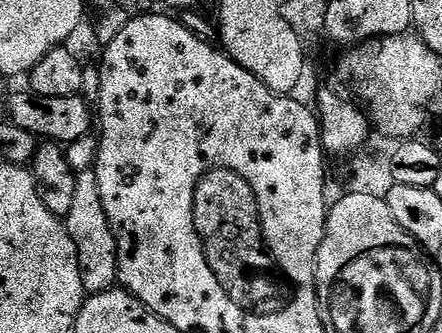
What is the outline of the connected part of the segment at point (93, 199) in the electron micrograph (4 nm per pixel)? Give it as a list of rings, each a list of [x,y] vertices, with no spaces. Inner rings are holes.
[[[82,170],[77,176],[77,190],[73,199],[72,210],[65,219],[70,237],[77,247],[78,266],[81,267],[82,287],[86,294],[103,293],[112,289],[118,282],[118,253],[115,233],[105,215],[101,203],[100,187],[94,170]]]

